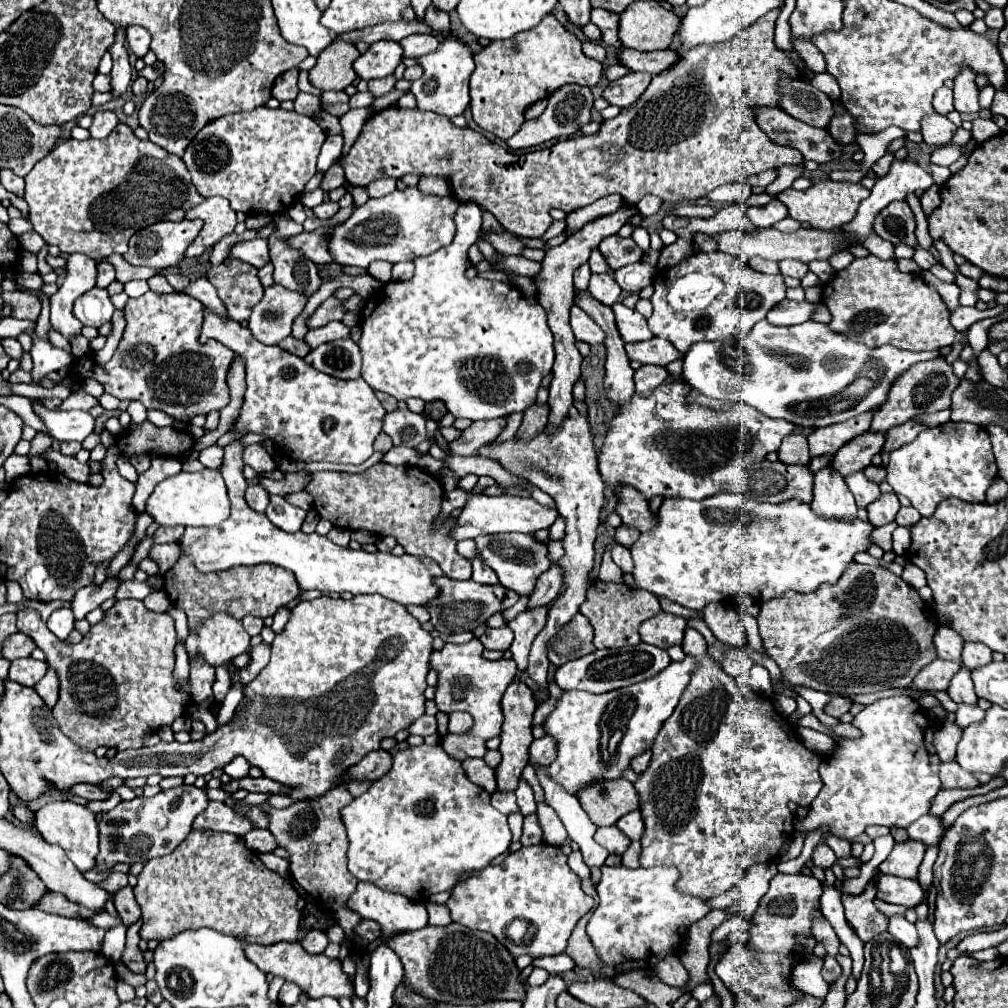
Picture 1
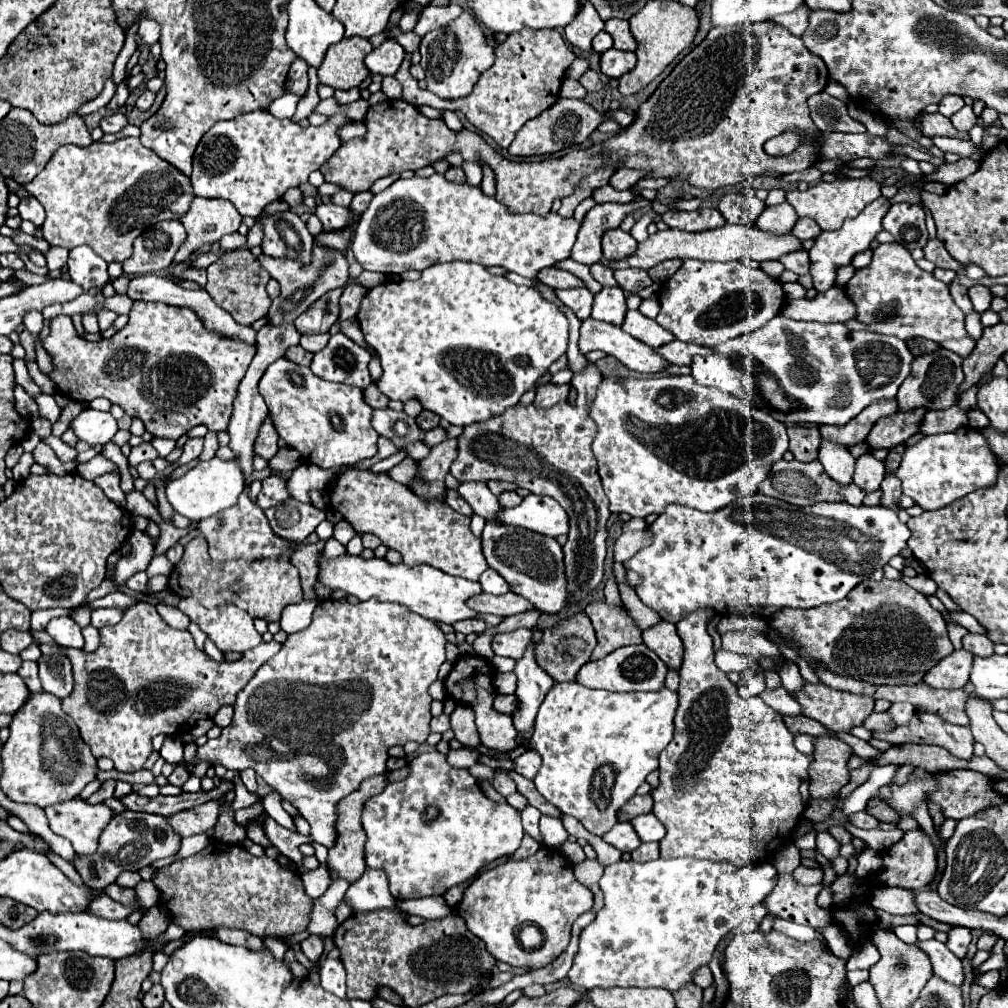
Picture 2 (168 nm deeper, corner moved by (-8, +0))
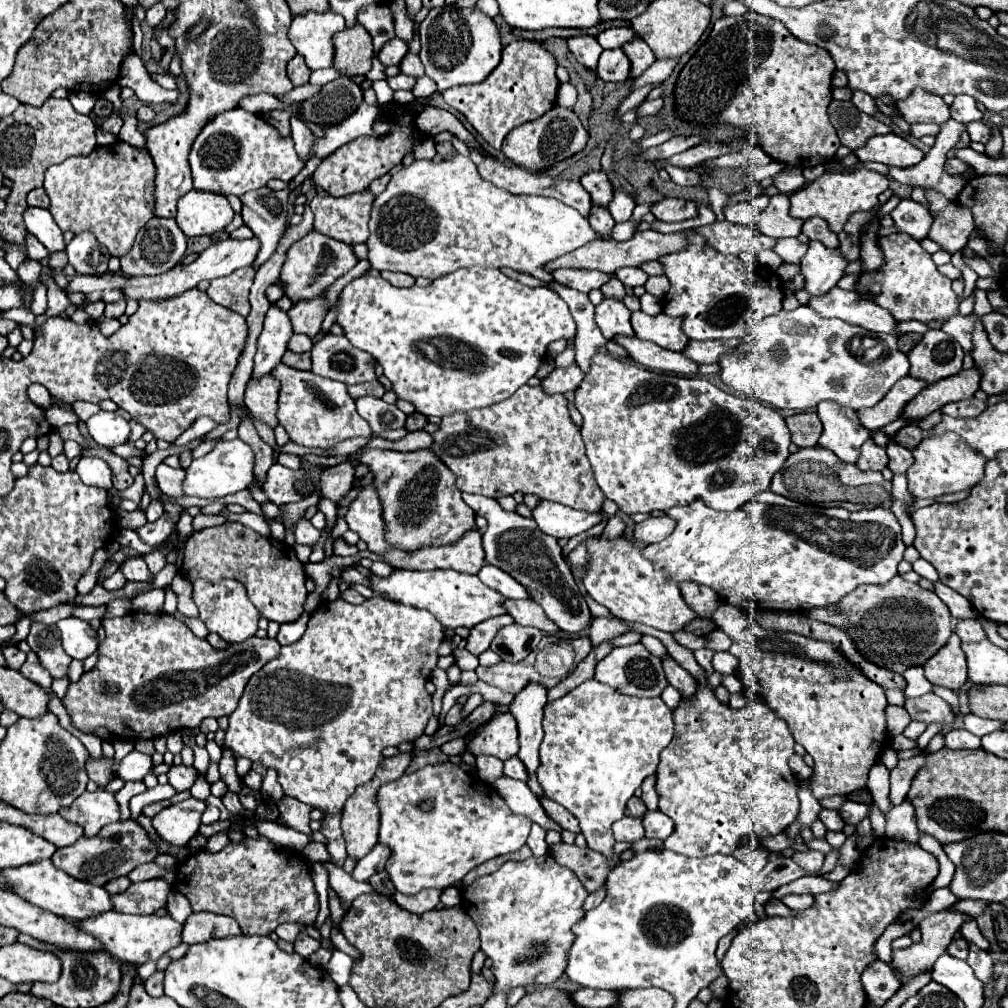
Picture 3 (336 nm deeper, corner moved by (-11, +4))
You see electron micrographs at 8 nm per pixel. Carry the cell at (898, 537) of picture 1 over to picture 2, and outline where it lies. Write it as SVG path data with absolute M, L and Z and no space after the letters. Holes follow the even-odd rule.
M761 493L739 499L713 513L673 503L649 529L653 529L653 545L641 549L623 565L643 577L643 583L637 587L639 599L671 623L699 607L711 607L719 611L719 615L753 611L767 619L785 607L811 609L841 601L861 581L881 581L883 567L907 547L907 539L911 537L907 525L899 521L897 511L885 509L883 505L853 507L849 503L815 503L803 509Z

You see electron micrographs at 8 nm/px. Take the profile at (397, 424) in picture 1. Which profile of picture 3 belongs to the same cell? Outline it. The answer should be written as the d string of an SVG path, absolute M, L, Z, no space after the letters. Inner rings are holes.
M376 397L356 399L356 409L370 423L374 433L386 429L400 429L406 425L406 413L402 413L396 405L388 405Z

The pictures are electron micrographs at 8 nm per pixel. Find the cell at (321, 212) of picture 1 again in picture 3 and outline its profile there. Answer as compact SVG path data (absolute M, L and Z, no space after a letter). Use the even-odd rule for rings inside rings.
M370 191L346 197L320 197L310 201L316 231L348 245L366 243L374 195Z

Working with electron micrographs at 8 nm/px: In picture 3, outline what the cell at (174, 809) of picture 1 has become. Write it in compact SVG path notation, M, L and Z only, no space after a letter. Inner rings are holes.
M120 819L116 823L104 825L104 829L100 829L96 837L90 837L90 839L80 837L74 845L56 849L56 853L52 855L52 861L54 865L58 865L58 869L66 871L68 875L102 887L116 877L128 875L134 867L154 861L158 853L160 853L158 845L150 839L148 831L138 821Z

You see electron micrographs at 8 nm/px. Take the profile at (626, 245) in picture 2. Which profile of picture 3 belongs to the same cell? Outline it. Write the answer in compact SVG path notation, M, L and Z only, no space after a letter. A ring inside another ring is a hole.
M592 205L592 211L590 211L590 225L592 225L592 229L600 235L600 239L606 239L606 241L610 241L612 237L610 237L610 233L612 233L612 229L614 229L614 221L612 221L612 215L608 213L608 209L604 209L604 207L594 207Z

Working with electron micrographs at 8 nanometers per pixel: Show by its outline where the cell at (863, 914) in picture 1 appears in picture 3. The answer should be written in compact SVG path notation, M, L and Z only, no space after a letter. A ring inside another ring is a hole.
M961 900L956 902L951 908L957 912L966 914L972 919L976 919L979 915L985 912L990 902L982 900Z

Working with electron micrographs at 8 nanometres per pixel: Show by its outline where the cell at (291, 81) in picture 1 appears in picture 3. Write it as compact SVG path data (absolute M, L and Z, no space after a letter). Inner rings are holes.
M296 55L296 57L288 63L288 77L290 77L290 81L292 81L296 87L308 83L308 79L310 79L310 69L308 69L308 65L304 63L304 57Z

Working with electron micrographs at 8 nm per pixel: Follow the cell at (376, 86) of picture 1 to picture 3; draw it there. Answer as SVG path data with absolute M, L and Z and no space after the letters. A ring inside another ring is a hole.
M398 73L396 77L388 77L388 85L390 85L394 91L398 91L398 89L412 89L414 83L416 83L416 79L414 79L414 77L408 77L408 75L404 75L404 73Z

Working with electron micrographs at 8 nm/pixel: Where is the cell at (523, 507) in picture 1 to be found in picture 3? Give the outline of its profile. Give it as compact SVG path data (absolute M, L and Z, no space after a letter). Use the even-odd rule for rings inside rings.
M540 499L538 505L532 509L532 519L538 523L538 527L544 533L556 539L562 539L562 537L570 539L598 525L602 521L602 515L576 511L572 507L564 507L562 503Z

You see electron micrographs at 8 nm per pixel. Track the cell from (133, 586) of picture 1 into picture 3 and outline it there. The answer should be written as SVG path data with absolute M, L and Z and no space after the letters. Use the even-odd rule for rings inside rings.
M142 557L134 559L134 561L126 561L122 565L122 571L124 571L124 577L126 581L146 581L150 577L150 571L148 571L148 565L144 563Z

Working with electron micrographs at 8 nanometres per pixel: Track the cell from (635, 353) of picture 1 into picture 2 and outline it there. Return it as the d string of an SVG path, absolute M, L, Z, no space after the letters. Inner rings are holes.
M675 339L667 345L663 345L661 349L657 349L657 353L661 353L673 365L691 365L695 355L709 355L709 353L713 353L713 349L711 347L699 347L693 343L681 343Z

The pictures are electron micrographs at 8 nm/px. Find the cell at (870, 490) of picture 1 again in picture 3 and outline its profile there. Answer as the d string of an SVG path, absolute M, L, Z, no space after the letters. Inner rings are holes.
M872 439L864 443L864 449L860 451L860 459L856 467L860 471L882 471L888 463L888 455L884 449L880 449Z

